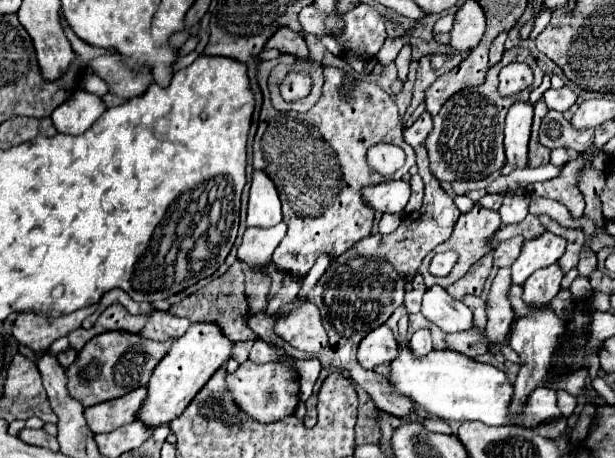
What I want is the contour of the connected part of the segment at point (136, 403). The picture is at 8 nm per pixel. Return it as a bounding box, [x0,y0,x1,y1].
[84,386,146,432]

